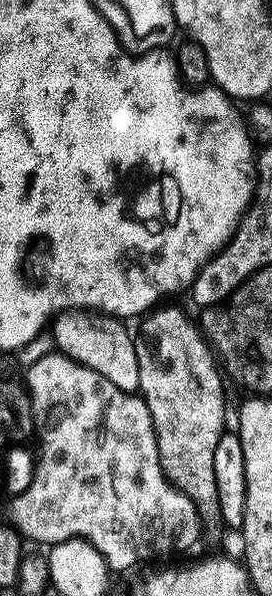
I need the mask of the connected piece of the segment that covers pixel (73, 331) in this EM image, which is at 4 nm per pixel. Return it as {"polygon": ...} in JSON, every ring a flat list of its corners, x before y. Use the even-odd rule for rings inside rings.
{"polygon":[[74,310,72,312,62,312,56,317,51,324,51,333,53,332,53,340,56,351,62,356,69,356,76,364,87,366,91,370,95,370,99,374,103,374,103,378,107,378,107,382,115,382,115,386,119,386,119,390,124,392,136,393,139,389,139,362,135,358,135,339,134,333,124,328,122,321,116,316,106,316,88,310]]}

